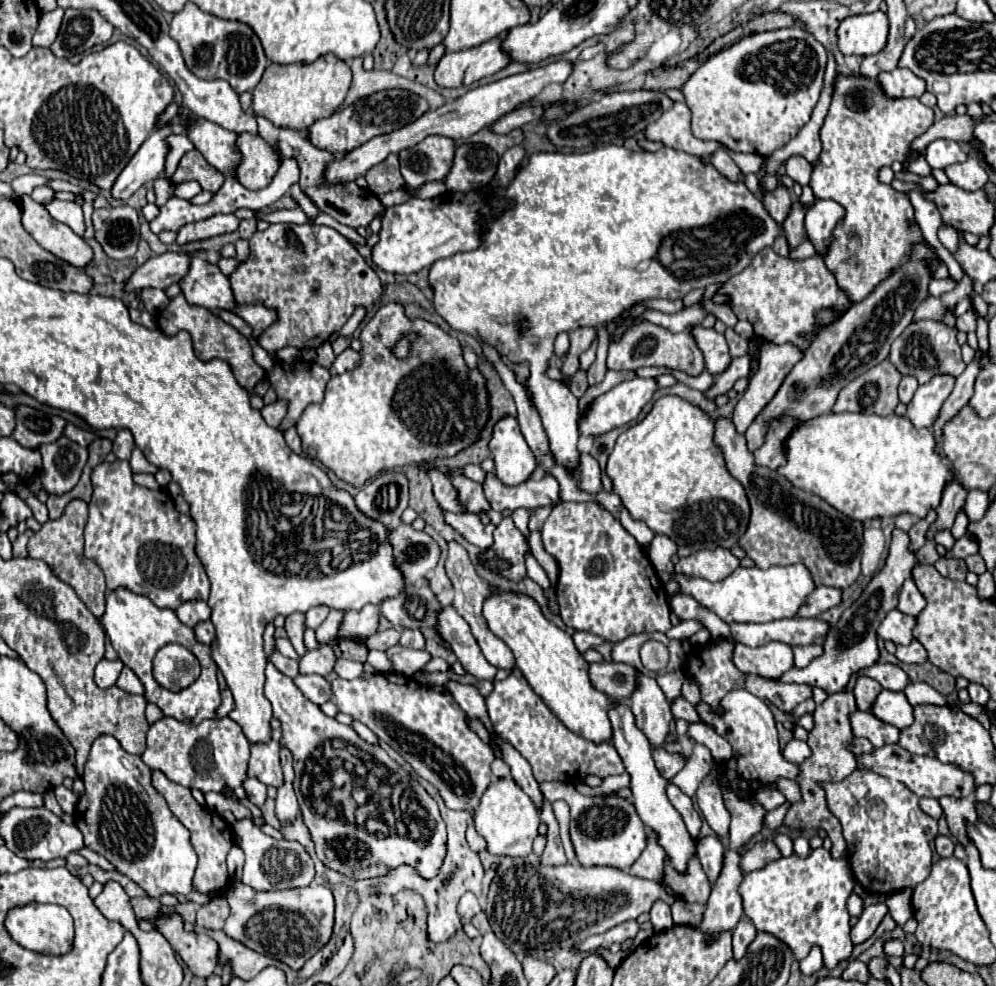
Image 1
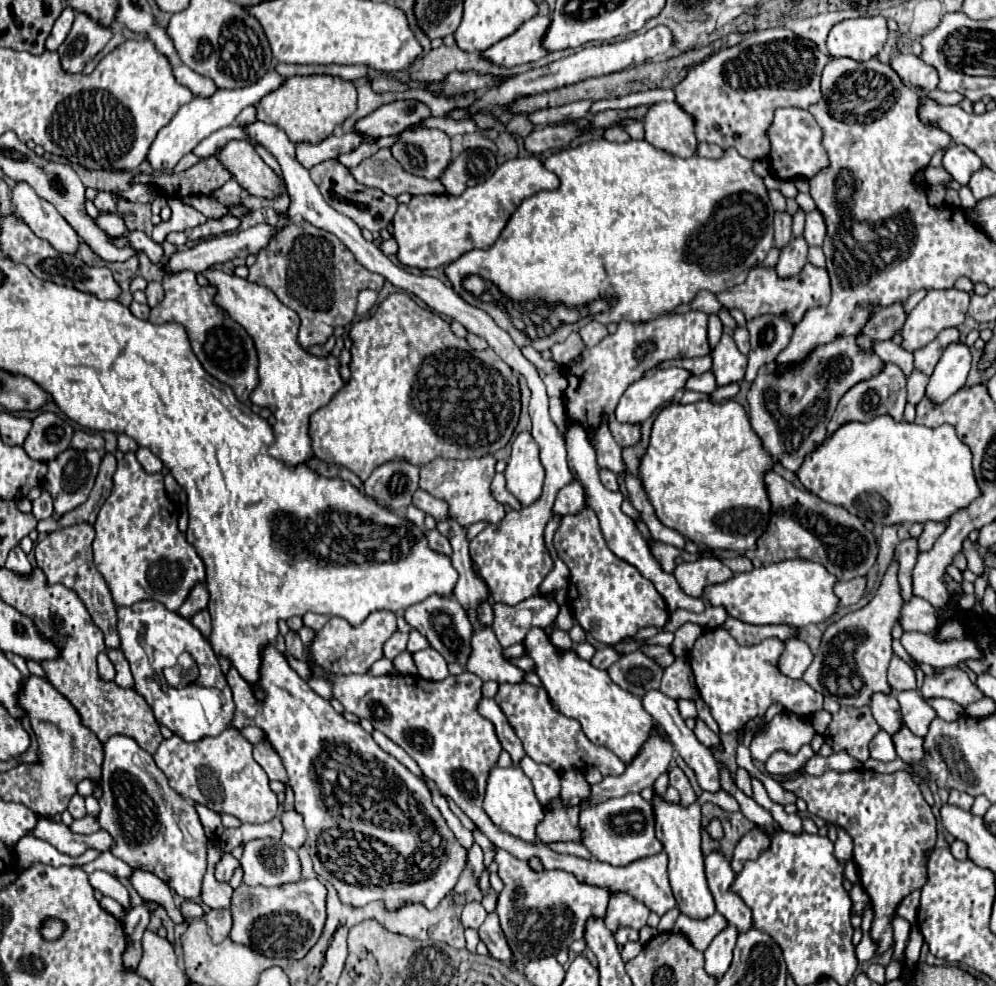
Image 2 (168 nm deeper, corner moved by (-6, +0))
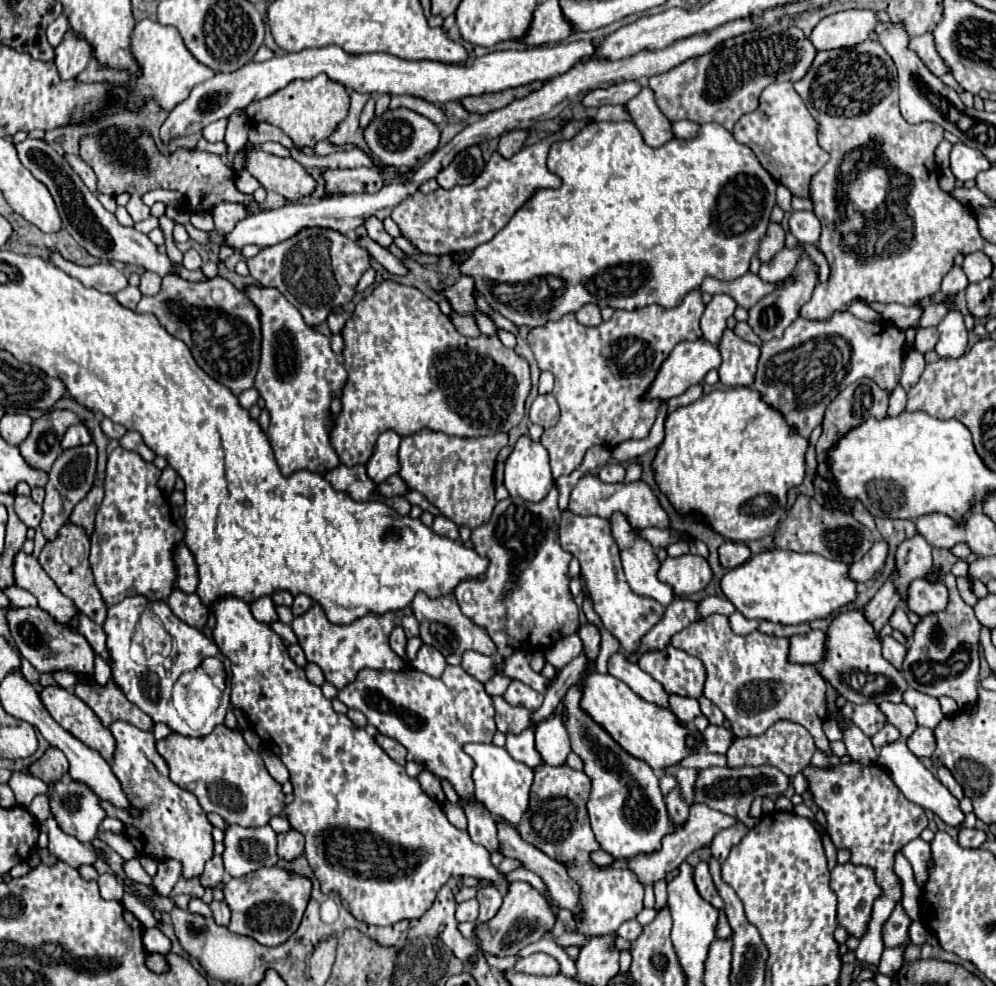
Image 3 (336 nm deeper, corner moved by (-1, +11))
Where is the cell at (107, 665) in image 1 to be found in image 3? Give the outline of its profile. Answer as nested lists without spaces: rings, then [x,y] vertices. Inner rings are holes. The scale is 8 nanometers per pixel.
[[[11,607],[5,611],[9,629],[13,635],[13,641],[19,649],[19,653],[33,665],[37,673],[57,673],[57,671],[69,671],[69,673],[81,673],[81,675],[93,675],[93,649],[87,643],[87,639],[79,633],[69,631],[67,627],[59,625],[49,613],[43,609],[27,607]]]

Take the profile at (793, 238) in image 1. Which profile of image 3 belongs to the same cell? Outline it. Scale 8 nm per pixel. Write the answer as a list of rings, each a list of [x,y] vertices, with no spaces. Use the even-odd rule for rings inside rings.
[[[799,245],[795,249],[787,249],[787,247],[781,249],[769,263],[761,265],[759,277],[767,283],[779,283],[787,279],[799,261],[799,253],[801,253]]]

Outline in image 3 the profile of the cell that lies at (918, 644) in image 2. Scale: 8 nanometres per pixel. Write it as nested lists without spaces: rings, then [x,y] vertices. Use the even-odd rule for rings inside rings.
[[[901,605],[901,607],[897,607],[897,609],[893,611],[893,615],[891,615],[891,619],[889,619],[889,625],[891,625],[893,629],[901,631],[901,633],[903,633],[903,635],[907,635],[907,637],[913,637],[913,625],[909,623],[907,613],[905,613],[905,607],[903,607],[903,605]]]

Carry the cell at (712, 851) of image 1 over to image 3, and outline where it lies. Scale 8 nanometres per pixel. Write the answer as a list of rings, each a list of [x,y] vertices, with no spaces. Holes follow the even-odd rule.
[[[701,861],[701,863],[693,869],[693,881],[695,881],[695,887],[697,887],[699,895],[701,895],[707,903],[711,903],[711,905],[717,907],[717,909],[723,909],[723,901],[721,901],[721,897],[717,895],[717,889],[715,889],[715,885],[713,885],[713,879],[711,879],[711,873],[709,873],[709,867],[707,867],[705,861]]]

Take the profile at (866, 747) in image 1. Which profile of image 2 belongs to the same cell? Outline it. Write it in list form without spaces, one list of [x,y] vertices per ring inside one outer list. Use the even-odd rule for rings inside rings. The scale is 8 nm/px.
[[[878,732],[874,740],[870,742],[870,758],[880,760],[880,762],[890,762],[896,758],[896,750],[892,744],[892,738],[888,732]]]

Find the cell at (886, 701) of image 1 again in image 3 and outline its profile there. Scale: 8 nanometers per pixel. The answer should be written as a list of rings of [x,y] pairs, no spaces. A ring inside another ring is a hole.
[[[909,689],[909,691],[905,691],[903,701],[913,709],[917,723],[923,725],[923,727],[935,729],[945,719],[945,713],[941,711],[941,705],[935,697],[929,697],[925,693]]]

